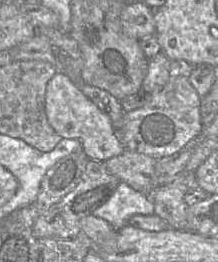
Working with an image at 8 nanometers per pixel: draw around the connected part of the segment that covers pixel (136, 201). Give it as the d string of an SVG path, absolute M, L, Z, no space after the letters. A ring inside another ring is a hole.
M120 182L109 199L93 211L93 215L106 220L115 230L128 224L132 215L154 214L152 193L134 190Z

